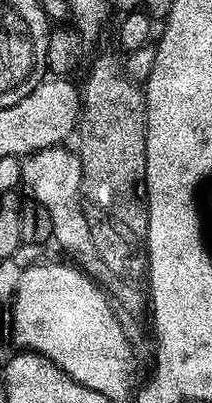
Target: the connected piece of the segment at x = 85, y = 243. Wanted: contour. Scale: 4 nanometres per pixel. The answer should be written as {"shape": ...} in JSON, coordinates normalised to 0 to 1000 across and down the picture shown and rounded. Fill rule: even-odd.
{"shape":[[[302,362],[226,365],[222,372],[165,377],[156,385],[132,385],[104,397],[104,457],[156,479],[151,491],[184,506],[203,509],[241,533],[245,558],[245,596],[255,605],[274,605],[340,643],[415,690],[458,705],[514,737],[538,747],[538,754],[575,772],[585,782],[627,787],[656,784],[684,767],[698,764],[703,749],[679,720],[646,717],[646,707],[552,677],[528,675],[509,665],[486,638],[448,610],[448,598],[434,596],[429,563],[410,551],[406,524],[392,519],[382,494],[382,454],[387,454],[387,404],[377,387],[344,372],[316,375]]]}

